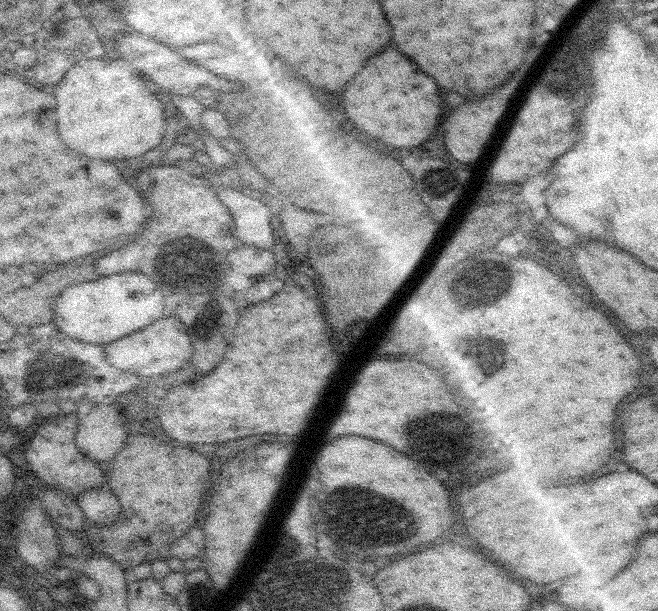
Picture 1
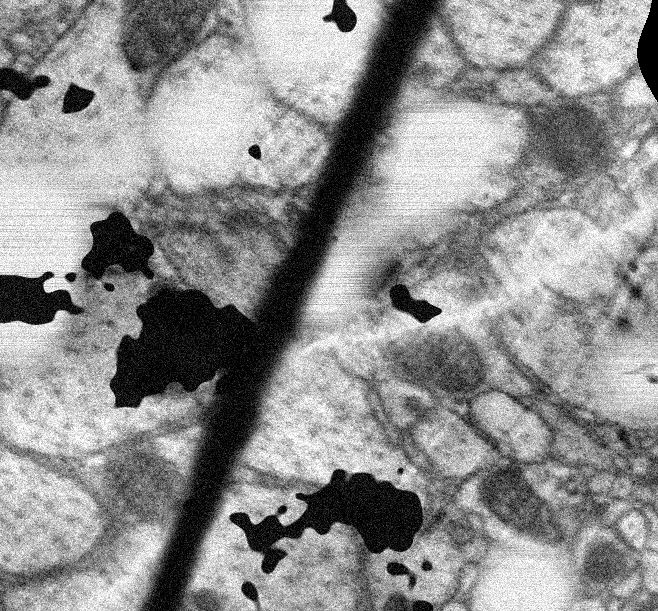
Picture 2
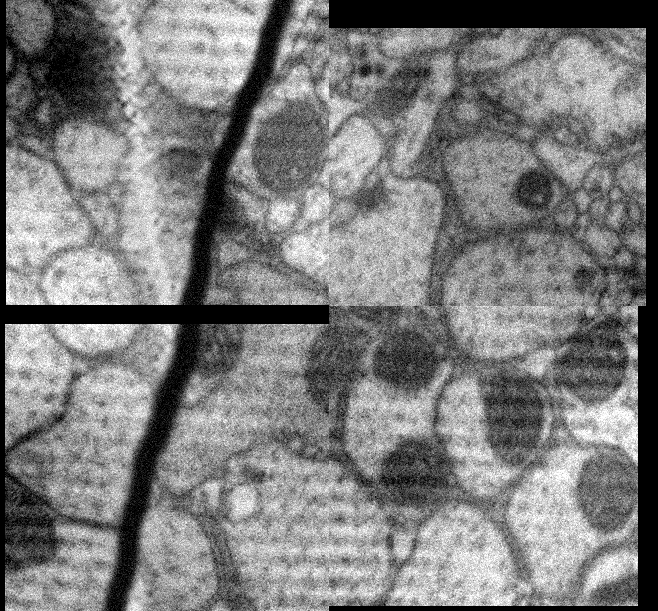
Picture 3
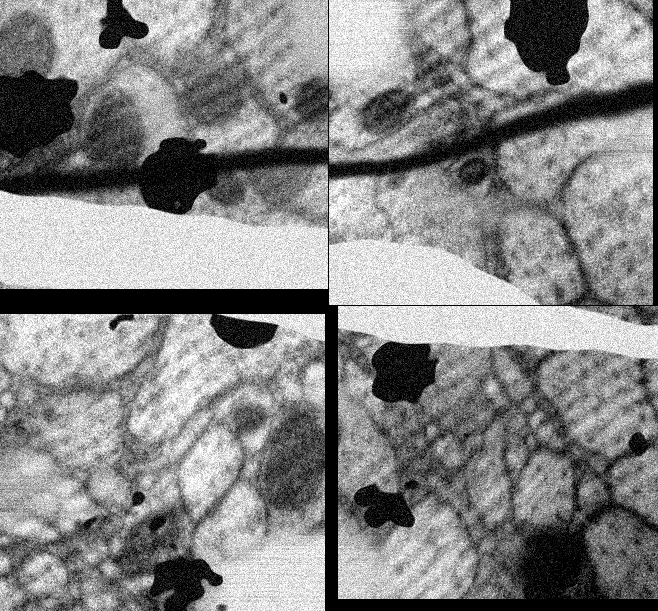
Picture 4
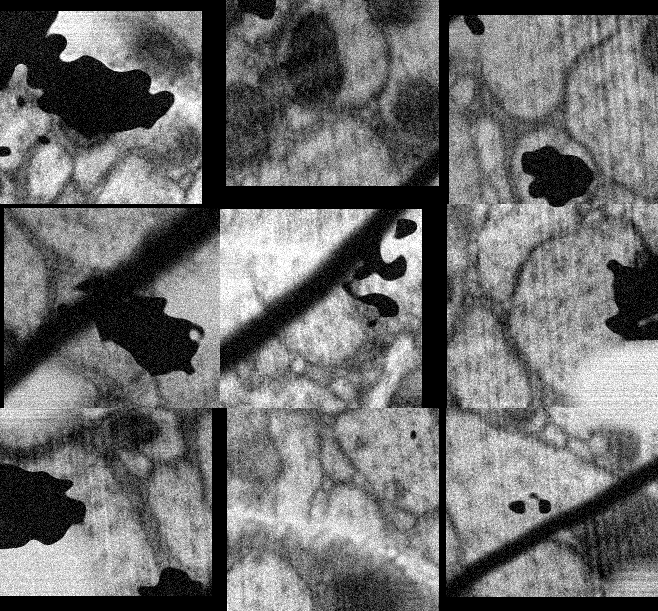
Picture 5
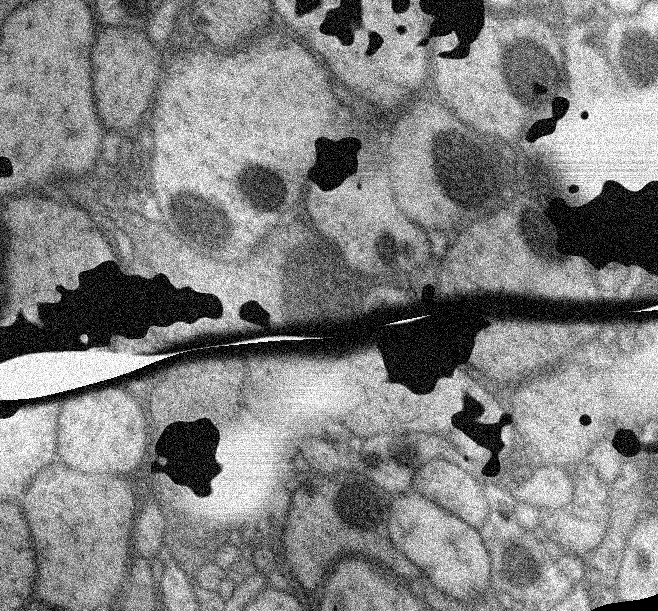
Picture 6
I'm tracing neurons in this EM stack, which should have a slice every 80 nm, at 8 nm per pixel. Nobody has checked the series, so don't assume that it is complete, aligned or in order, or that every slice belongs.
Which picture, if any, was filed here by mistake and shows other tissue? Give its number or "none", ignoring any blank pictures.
none

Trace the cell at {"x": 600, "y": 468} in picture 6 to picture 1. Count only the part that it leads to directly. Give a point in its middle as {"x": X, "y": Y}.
{"x": 99, "y": 504}

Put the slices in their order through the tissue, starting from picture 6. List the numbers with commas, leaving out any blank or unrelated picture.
6, 1, 4, 2, 5, 3

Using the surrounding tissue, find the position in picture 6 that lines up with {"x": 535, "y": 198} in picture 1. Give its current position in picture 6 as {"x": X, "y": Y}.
{"x": 97, "y": 204}

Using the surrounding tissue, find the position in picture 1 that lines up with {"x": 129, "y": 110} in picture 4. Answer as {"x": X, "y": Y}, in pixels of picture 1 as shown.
{"x": 404, "y": 520}

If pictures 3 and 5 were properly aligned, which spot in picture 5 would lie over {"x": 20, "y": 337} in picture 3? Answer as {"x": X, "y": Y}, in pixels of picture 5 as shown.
{"x": 621, "y": 147}

